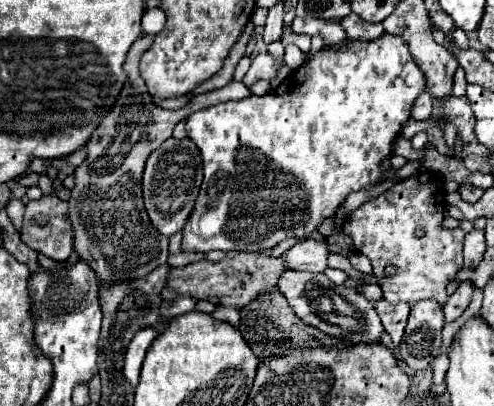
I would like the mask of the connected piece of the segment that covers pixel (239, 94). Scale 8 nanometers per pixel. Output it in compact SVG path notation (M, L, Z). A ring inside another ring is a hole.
M145 34L131 46L125 62L129 80L125 82L113 110L87 142L87 160L75 170L75 188L71 190L69 200L71 224L75 230L75 250L93 268L101 284L135 280L153 272L157 266L167 264L169 238L153 228L143 208L141 176L147 156L167 138L171 138L175 124L185 116L227 100L241 100L251 94L243 82L229 82L219 90L193 96L191 102L181 110L157 108L151 102L151 96L139 74L141 54L151 48L153 38L153 34Z

